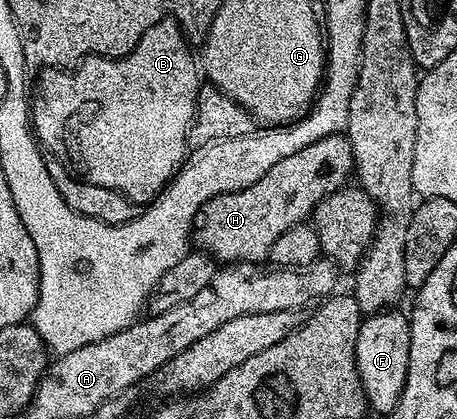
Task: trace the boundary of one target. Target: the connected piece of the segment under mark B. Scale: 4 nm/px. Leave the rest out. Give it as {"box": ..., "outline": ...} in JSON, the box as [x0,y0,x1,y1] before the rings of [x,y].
{"box":[30,18,202,206],"outline":[[[165,18],[159,20],[154,26],[150,26],[150,30],[146,30],[146,34],[138,42],[138,46],[134,46],[134,50],[125,56],[117,56],[115,58],[110,56],[86,56],[71,70],[64,66],[45,67],[39,73],[41,76],[37,78],[36,88],[34,84],[34,91],[30,96],[32,131],[35,132],[37,141],[53,157],[63,158],[67,161],[85,181],[98,186],[113,188],[139,206],[155,201],[156,197],[164,191],[168,181],[180,171],[185,163],[184,147],[188,144],[188,131],[193,131],[194,121],[197,119],[197,104],[202,91],[202,85],[200,85],[200,80],[202,84],[202,72],[198,67],[197,57],[196,60],[192,57],[192,52],[188,49],[188,40],[184,37],[183,30],[179,28],[181,25],[175,19],[172,19],[173,21],[171,19]]]}

